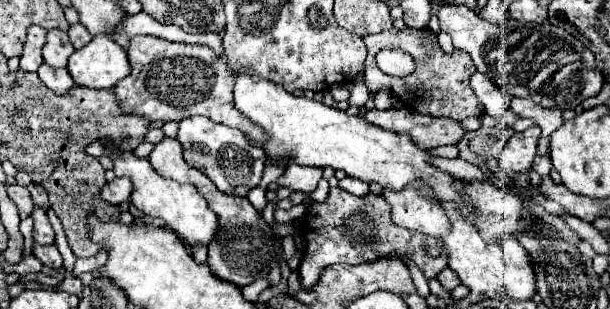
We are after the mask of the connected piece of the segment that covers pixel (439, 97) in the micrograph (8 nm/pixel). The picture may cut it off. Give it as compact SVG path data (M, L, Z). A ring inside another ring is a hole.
M391 28L381 34L371 34L363 38L367 48L367 57L365 60L365 86L371 93L379 90L391 90L407 108L421 112L421 114L431 114L431 116L447 116L457 122L469 118L469 116L481 116L485 108L481 108L479 100L475 98L469 78L473 72L477 72L475 64L471 62L467 52L453 50L451 54L445 54L441 46L437 44L437 34L431 32L429 28L425 30L415 30L415 28ZM383 48L399 48L405 50L413 56L415 60L415 72L409 74L407 78L393 78L387 76L379 70L376 64L376 55Z

